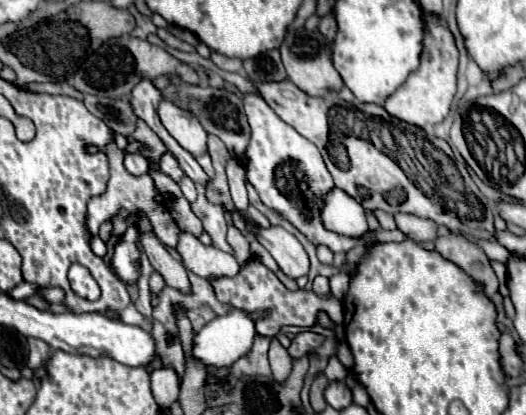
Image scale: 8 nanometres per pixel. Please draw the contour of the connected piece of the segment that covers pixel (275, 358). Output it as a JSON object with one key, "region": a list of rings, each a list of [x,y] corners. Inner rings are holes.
{"region":[[[277,337],[271,339],[271,345],[269,345],[269,363],[271,363],[275,381],[283,383],[291,373],[291,359],[289,359],[287,349],[283,349],[283,345],[279,343]]]}

